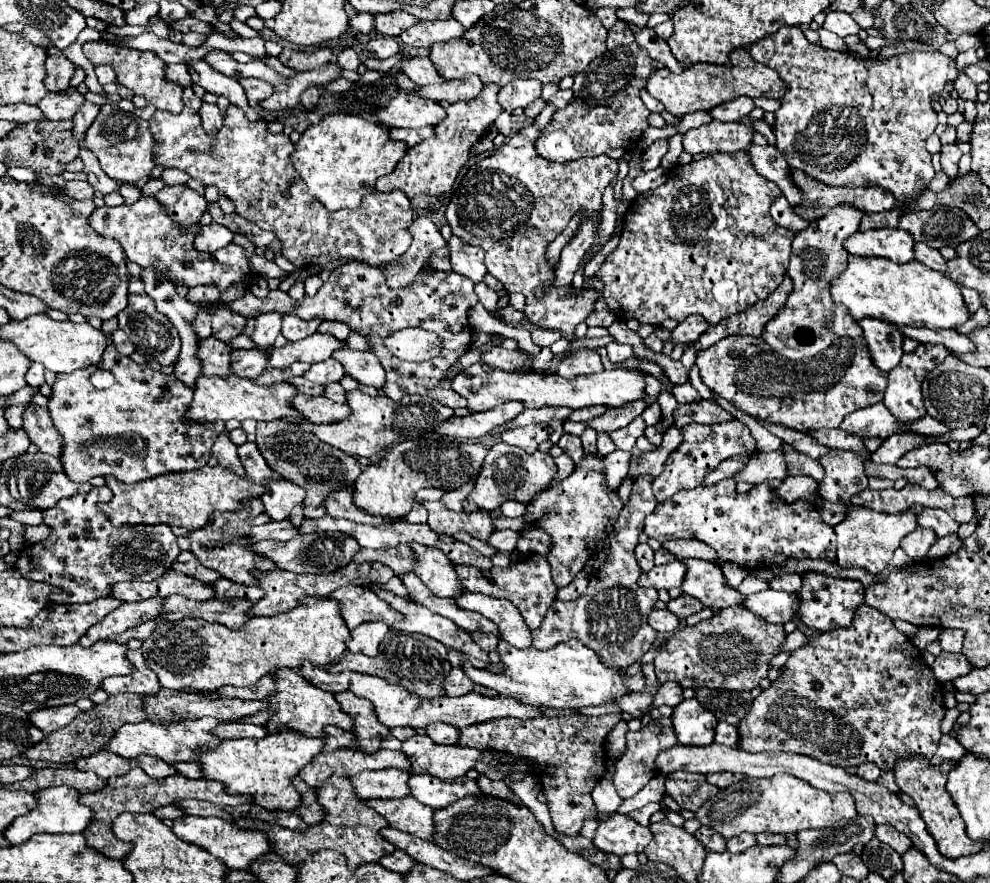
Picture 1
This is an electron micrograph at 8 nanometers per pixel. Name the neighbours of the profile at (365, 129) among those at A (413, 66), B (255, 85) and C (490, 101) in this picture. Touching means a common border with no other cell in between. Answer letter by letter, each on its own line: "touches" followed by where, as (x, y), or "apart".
A: apart
B: apart
C: touches (392, 170)

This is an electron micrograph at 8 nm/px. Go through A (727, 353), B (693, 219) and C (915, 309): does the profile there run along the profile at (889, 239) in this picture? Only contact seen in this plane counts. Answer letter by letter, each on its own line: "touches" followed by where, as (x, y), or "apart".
A: touches (847, 238)
B: apart
C: touches (881, 256)

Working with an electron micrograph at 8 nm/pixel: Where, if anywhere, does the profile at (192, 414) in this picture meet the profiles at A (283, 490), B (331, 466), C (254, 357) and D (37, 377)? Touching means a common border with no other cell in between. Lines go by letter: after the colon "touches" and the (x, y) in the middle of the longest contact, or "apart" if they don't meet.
A: apart
B: touches (269, 420)
C: touches (241, 376)
D: apart

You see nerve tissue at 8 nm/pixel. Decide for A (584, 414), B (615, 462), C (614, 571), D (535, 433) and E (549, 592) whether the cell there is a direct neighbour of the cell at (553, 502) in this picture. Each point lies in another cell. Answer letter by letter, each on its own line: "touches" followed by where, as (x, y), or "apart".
A: apart
B: touches (604, 477)
C: touches (615, 521)
D: apart
E: touches (550, 573)

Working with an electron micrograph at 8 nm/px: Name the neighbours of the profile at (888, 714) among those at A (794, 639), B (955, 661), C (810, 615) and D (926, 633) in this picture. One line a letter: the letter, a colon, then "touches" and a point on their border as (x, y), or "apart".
A: touches (800, 646)
B: touches (935, 676)
C: touches (848, 624)
D: touches (915, 645)

